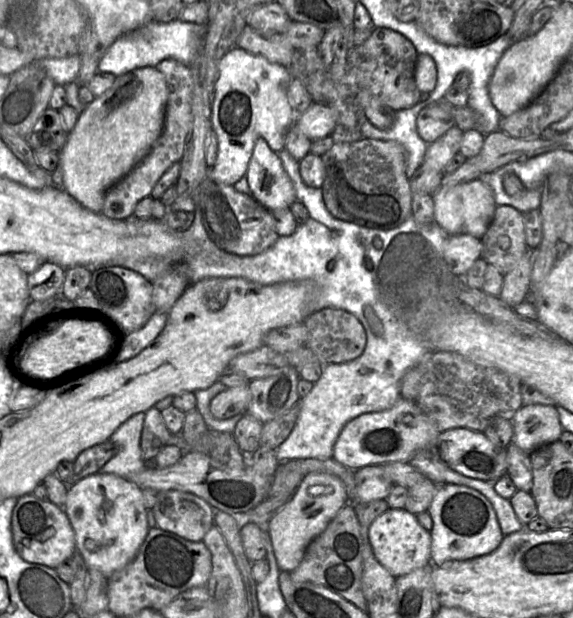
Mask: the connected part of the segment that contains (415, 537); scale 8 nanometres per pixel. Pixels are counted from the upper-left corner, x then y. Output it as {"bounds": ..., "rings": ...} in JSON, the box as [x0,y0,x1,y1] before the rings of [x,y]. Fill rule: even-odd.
{"bounds":[369,509,431,578],"rings":[[[389,509],[369,526],[369,539],[376,559],[394,577],[398,578],[431,563],[431,532],[424,529],[417,516],[404,509]]]}

